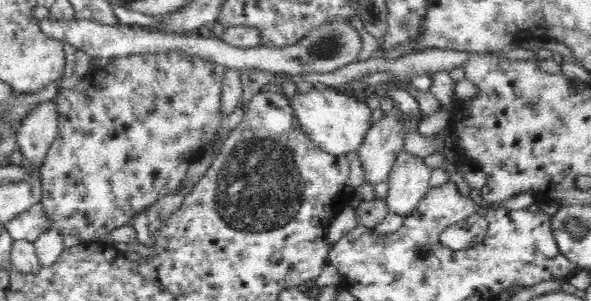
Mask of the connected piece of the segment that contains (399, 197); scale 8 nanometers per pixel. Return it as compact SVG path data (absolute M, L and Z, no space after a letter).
M403 148L397 152L385 202L389 210L402 216L410 214L430 192L431 171L424 158L414 156Z

